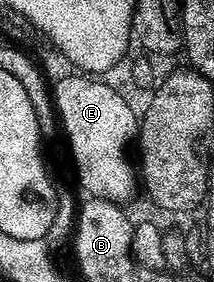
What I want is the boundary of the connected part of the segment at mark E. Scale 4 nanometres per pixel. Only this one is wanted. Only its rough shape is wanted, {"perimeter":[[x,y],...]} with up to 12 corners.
{"perimeter":[[65,78],[55,109],[94,198],[125,204],[139,118],[105,80]]}

